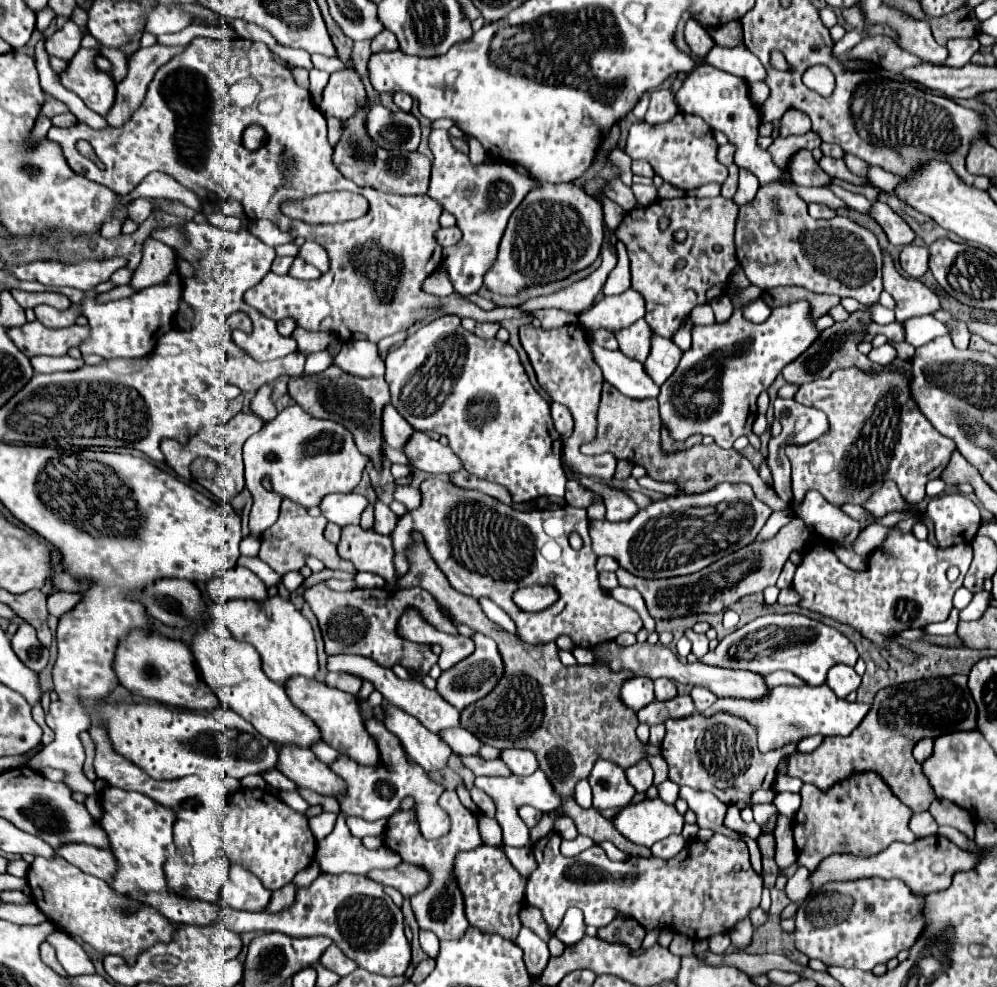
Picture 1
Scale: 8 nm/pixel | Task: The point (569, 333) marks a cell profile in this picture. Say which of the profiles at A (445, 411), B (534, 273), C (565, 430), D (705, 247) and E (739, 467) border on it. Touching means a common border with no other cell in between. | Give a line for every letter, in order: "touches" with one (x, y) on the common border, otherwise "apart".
A: touches (562, 454)
B: apart
C: touches (571, 416)
D: apart
E: touches (595, 431)

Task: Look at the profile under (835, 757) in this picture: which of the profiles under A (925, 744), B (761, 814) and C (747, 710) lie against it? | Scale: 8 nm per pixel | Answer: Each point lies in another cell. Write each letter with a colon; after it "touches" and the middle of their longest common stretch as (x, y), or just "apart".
A: touches (913, 747)
B: apart
C: touches (852, 730)

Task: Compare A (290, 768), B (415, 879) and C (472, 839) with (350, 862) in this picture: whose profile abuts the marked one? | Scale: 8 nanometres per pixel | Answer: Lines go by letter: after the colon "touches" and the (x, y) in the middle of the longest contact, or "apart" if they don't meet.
A: apart
B: touches (382, 869)
C: touches (392, 852)

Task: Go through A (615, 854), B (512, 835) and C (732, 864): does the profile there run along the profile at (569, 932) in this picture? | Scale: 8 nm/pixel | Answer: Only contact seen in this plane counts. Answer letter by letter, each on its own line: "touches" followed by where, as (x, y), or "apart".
A: apart
B: apart
C: touches (564, 916)

